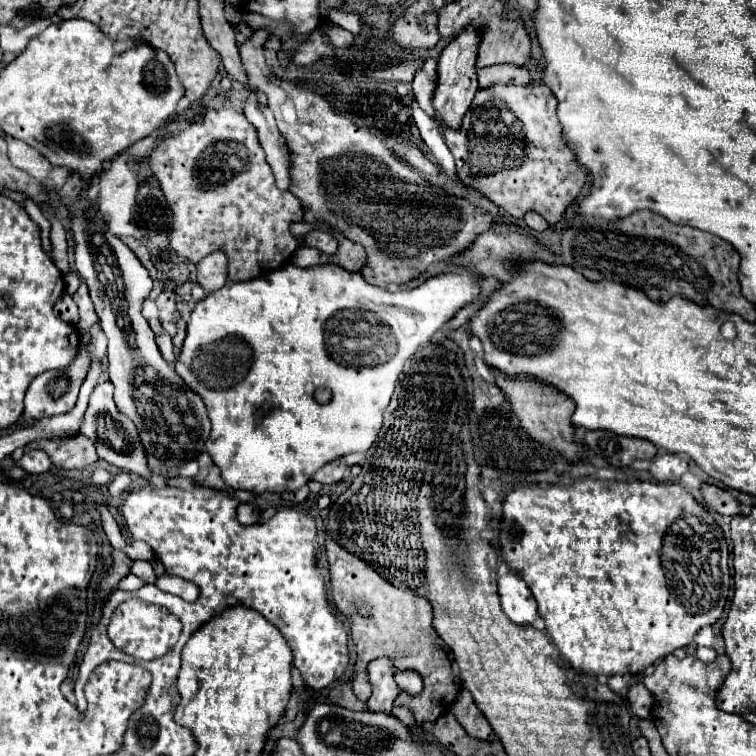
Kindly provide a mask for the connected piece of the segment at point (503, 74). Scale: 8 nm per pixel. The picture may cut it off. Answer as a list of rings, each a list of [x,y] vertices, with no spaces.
[[[509,64],[487,66],[477,74],[479,74],[479,88],[489,88],[491,84],[529,84],[531,80],[525,68],[517,68]]]

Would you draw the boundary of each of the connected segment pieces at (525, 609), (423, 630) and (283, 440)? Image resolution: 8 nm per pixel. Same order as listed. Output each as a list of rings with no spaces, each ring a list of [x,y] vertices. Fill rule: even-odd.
[[[507,572],[499,578],[499,596],[503,612],[521,626],[533,624],[537,618],[537,604],[527,588],[527,582],[517,572]]]
[[[327,540],[327,560],[331,568],[331,595],[335,609],[353,618],[357,628],[357,640],[361,640],[357,642],[357,676],[365,676],[365,666],[369,660],[375,660],[379,656],[391,656],[395,658],[397,670],[415,670],[423,676],[425,688],[421,724],[437,720],[441,714],[449,712],[453,700],[459,694],[461,682],[457,672],[453,672],[451,668],[451,658],[441,636],[431,624],[433,610],[429,600],[413,592],[395,588],[385,578],[381,578],[367,562],[353,556],[333,540]],[[357,600],[367,600],[369,604],[373,604],[373,620],[363,620],[355,612],[355,608],[351,608],[351,604]]]
[[[287,264],[279,268],[277,272],[271,272],[267,276],[259,276],[255,280],[247,282],[235,282],[227,280],[223,288],[207,294],[203,300],[197,302],[197,306],[191,312],[191,320],[187,326],[187,336],[183,342],[181,352],[177,354],[175,362],[175,372],[185,380],[185,384],[203,398],[207,406],[207,414],[211,420],[211,436],[205,444],[207,452],[213,458],[213,464],[221,470],[223,480],[227,486],[235,490],[249,490],[255,494],[263,492],[291,492],[307,484],[313,474],[327,462],[349,454],[349,452],[367,452],[371,444],[375,442],[379,428],[383,424],[383,412],[389,406],[389,398],[393,394],[397,376],[403,370],[403,364],[419,350],[419,346],[427,344],[431,336],[447,324],[463,306],[473,302],[481,294],[481,276],[475,276],[475,272],[449,272],[449,274],[439,274],[433,278],[427,278],[423,284],[419,284],[413,290],[399,290],[399,292],[389,292],[377,286],[371,286],[361,278],[359,272],[347,272],[343,268],[335,268],[335,264],[319,264],[319,266],[309,266],[309,268],[299,268],[295,264]],[[317,388],[329,388],[331,390],[331,400],[327,404],[319,404],[315,400],[315,390]]]

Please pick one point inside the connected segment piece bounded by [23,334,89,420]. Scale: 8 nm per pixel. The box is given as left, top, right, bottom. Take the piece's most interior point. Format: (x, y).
(54, 392)

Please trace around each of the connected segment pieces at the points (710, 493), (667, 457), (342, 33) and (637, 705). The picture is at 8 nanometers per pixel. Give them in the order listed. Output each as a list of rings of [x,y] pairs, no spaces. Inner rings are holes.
[[[711,484],[701,486],[701,496],[709,508],[723,516],[735,516],[739,514],[739,502],[733,498],[733,494],[727,488],[717,488]]]
[[[659,452],[651,460],[649,472],[657,482],[679,482],[679,478],[687,472],[687,462],[671,452]]]
[[[341,27],[332,28],[327,35],[335,50],[348,48],[354,43],[354,35]]]
[[[639,682],[635,686],[631,686],[629,690],[629,696],[627,696],[629,704],[631,704],[631,710],[635,716],[639,718],[649,718],[651,714],[651,694],[647,692],[647,688]]]

